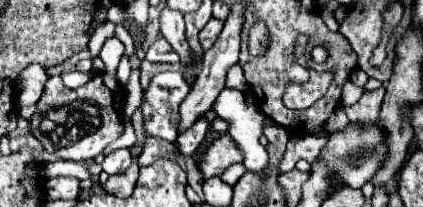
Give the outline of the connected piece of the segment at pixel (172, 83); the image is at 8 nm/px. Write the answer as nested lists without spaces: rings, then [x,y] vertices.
[[[168,71],[158,73],[142,99],[142,119],[144,119],[144,135],[158,137],[166,141],[176,141],[178,137],[178,107],[190,85],[184,81],[182,73]]]

